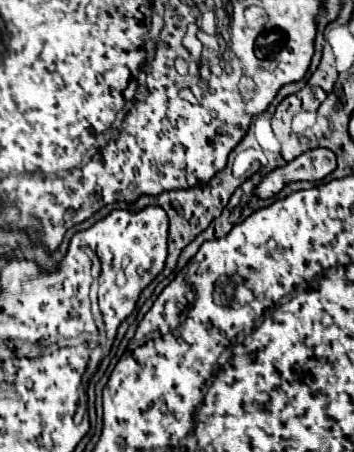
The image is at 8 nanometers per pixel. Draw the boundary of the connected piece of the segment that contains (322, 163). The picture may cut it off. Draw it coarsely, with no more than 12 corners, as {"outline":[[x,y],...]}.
{"outline":[[311,149],[271,171],[257,193],[277,195],[289,181],[319,181],[337,167],[329,149]]}

